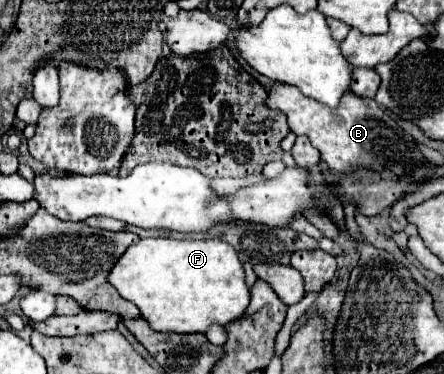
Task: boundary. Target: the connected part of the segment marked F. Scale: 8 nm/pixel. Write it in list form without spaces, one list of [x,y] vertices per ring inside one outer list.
[[[141,239],[121,255],[107,275],[107,281],[123,299],[139,307],[141,317],[151,329],[161,333],[205,333],[213,323],[227,325],[241,317],[249,305],[249,287],[245,285],[245,271],[237,251],[219,239]]]

